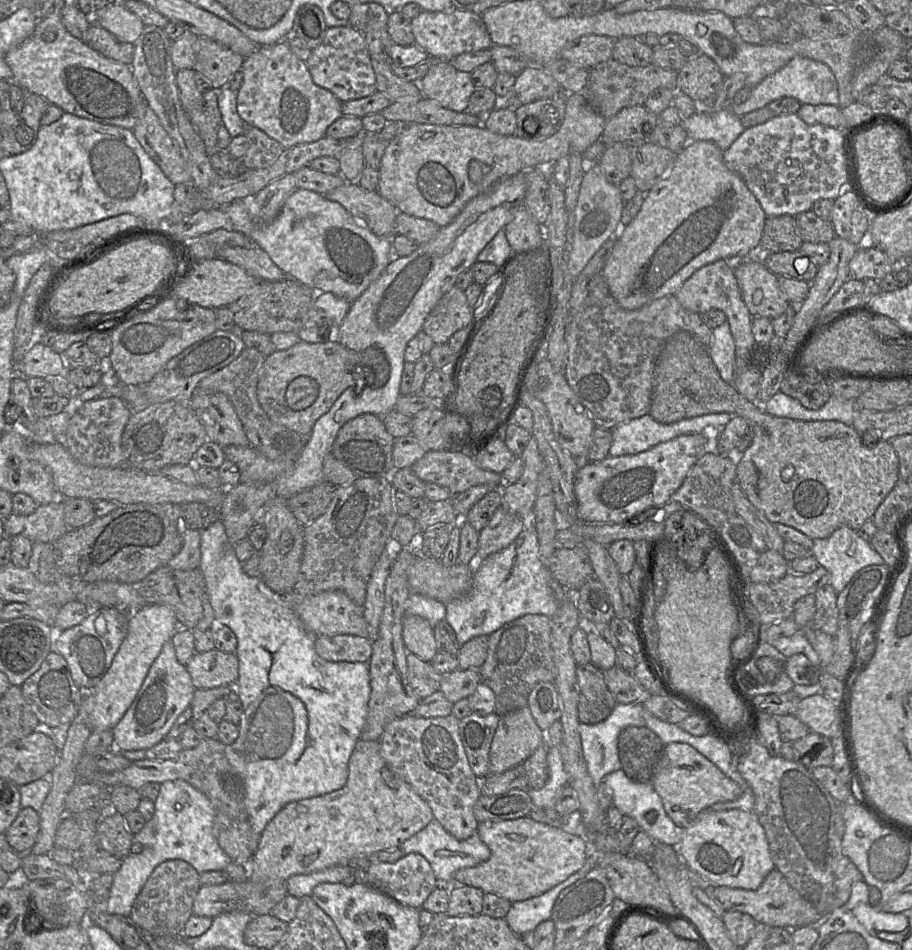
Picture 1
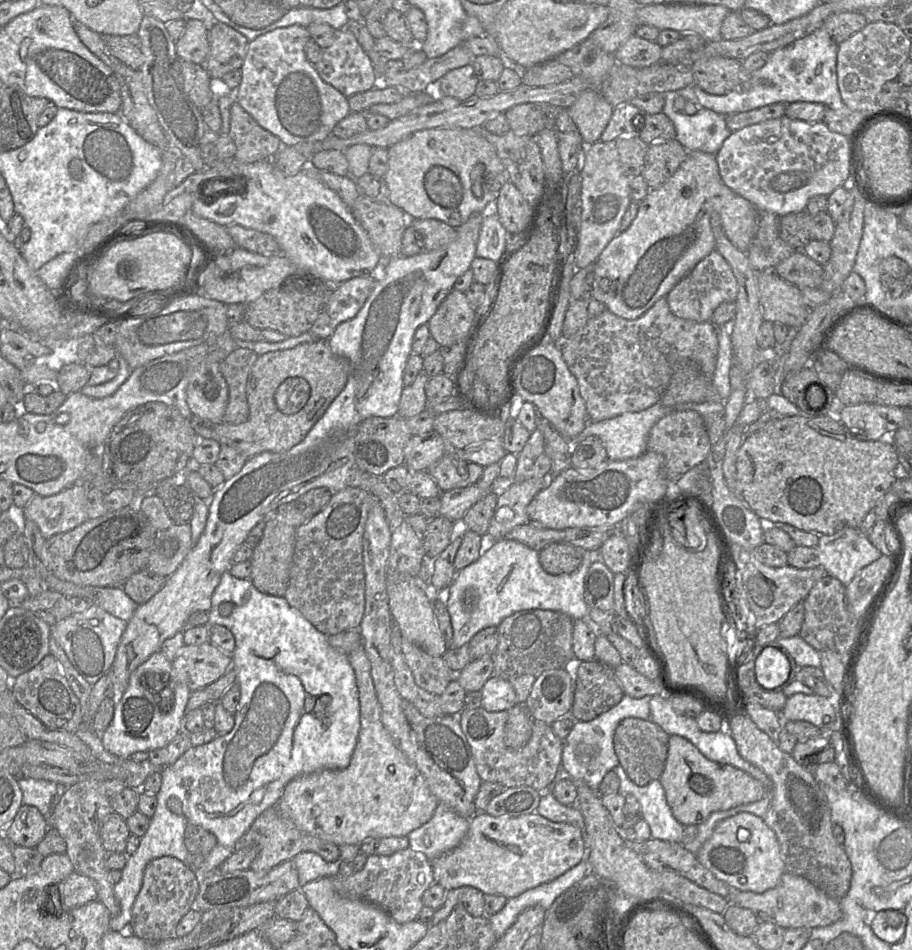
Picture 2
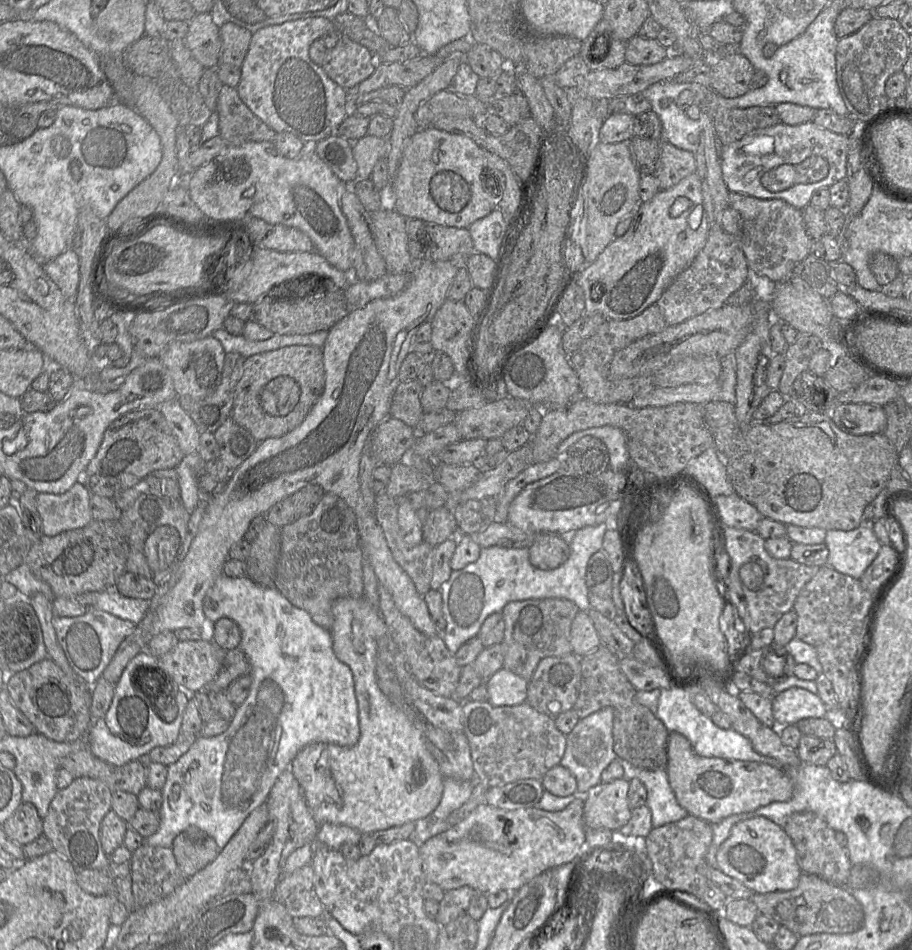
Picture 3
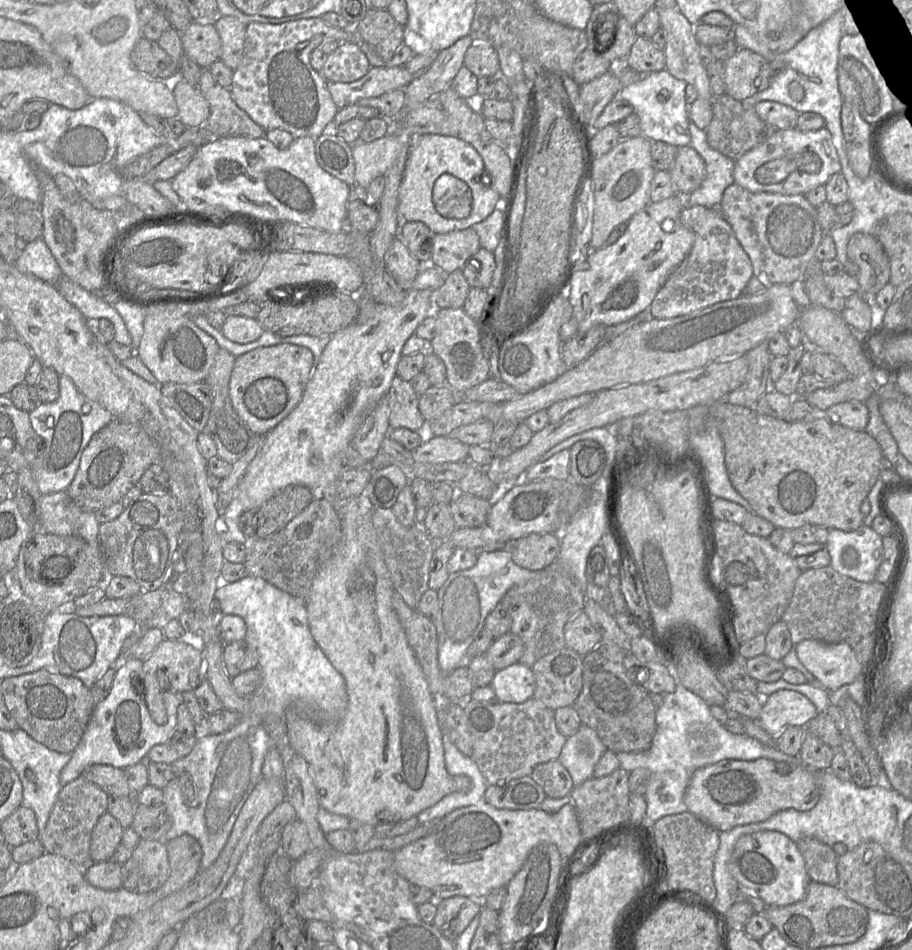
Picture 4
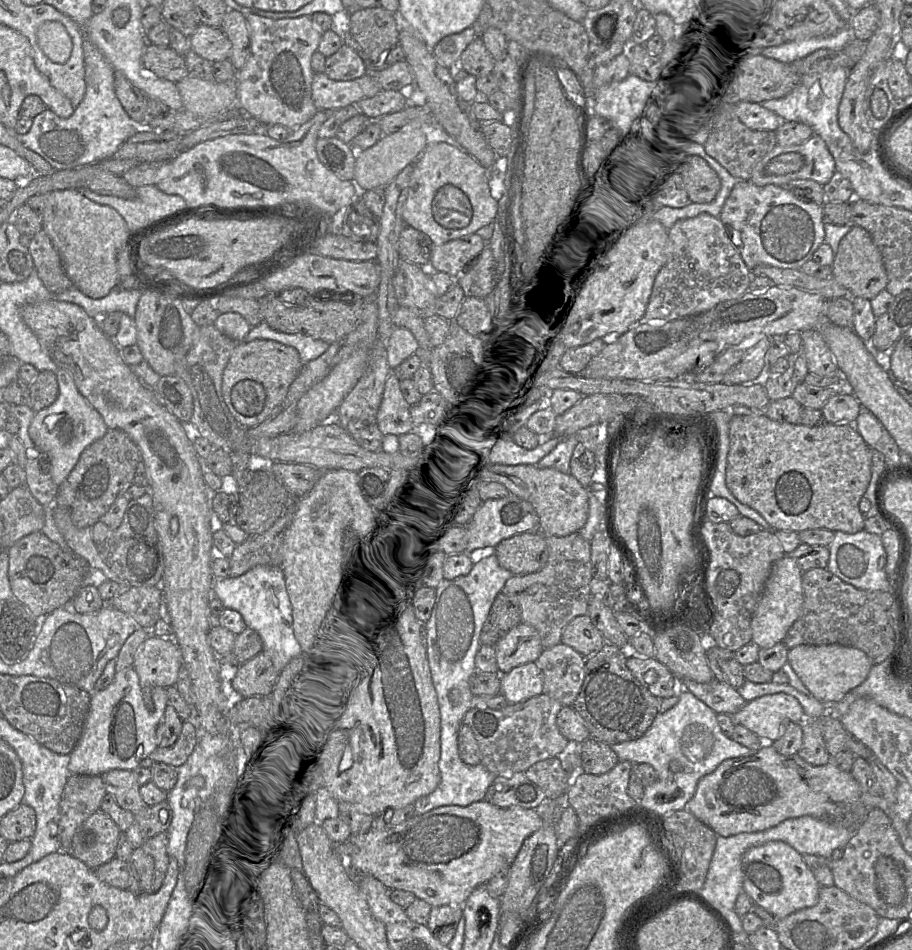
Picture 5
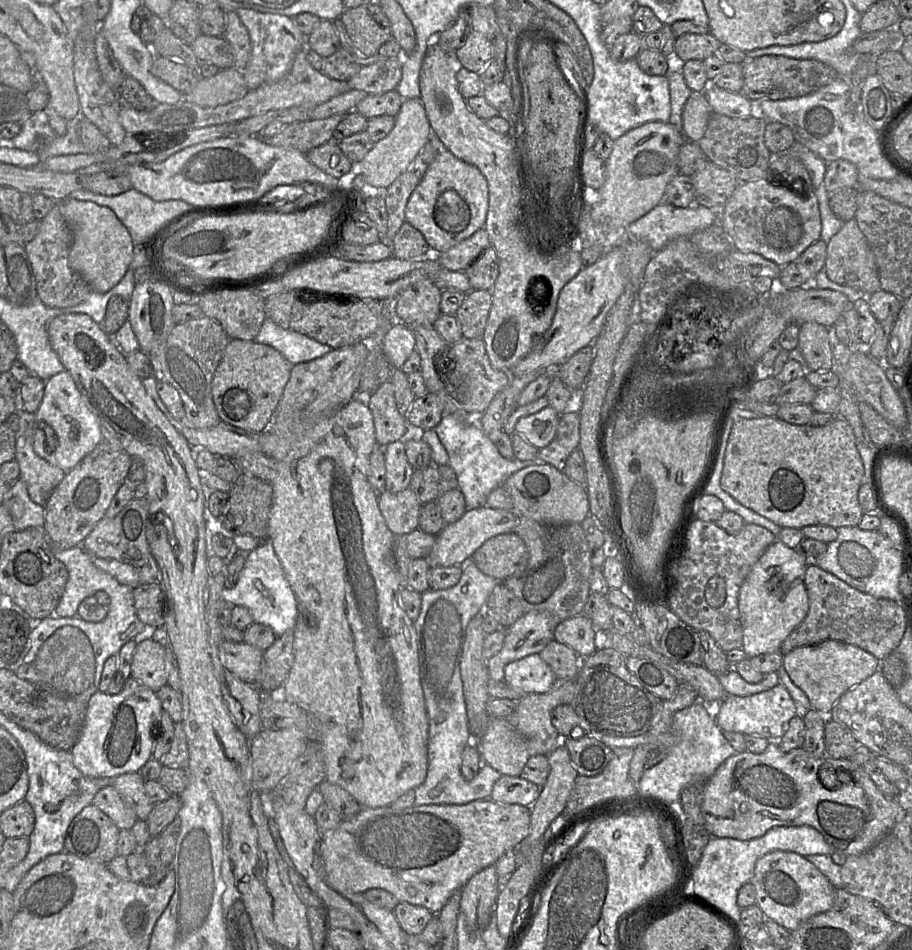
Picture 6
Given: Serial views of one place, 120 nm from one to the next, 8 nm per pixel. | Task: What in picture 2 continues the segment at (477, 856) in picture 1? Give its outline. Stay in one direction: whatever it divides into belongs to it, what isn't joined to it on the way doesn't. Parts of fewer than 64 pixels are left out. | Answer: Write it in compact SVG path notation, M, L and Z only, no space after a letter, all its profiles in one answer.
M439 803L433 817L407 835L409 848L425 854L432 861L456 848L466 836L469 826L470 819Z

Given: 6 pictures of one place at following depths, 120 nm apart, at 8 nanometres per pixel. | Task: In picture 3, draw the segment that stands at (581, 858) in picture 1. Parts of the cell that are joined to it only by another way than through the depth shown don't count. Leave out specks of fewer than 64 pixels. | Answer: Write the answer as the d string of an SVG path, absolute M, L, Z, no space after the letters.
M581 795L558 812L549 812L538 807L505 810L488 803L479 805L460 823L420 844L421 865L427 882L437 884L444 891L469 886L485 895L501 890L515 892L546 870L579 861L586 849L585 801L586 795Z

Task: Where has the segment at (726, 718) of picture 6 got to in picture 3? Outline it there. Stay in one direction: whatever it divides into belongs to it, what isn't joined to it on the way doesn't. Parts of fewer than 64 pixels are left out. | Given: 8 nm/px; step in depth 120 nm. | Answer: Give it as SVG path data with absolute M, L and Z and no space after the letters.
M792 687L772 698L772 712L778 727L783 727L806 718L823 718L827 707L817 694Z

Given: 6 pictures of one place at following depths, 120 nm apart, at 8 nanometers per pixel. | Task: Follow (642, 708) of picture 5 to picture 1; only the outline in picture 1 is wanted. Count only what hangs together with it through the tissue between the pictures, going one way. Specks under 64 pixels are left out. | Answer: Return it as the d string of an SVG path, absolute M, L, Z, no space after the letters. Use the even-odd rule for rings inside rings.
M590 662L577 665L576 678L579 686L579 721L587 725L603 722L617 705L606 684L604 672ZM627 726L618 737L622 769L634 782L650 782L664 750L660 737L647 726Z

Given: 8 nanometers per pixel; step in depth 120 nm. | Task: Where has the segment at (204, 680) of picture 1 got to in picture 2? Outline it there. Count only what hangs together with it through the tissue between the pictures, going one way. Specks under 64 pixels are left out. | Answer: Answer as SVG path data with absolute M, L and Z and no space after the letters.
M209 642L200 645L184 645L174 660L170 676L173 682L184 683L191 692L205 688L222 677L232 666L232 655Z

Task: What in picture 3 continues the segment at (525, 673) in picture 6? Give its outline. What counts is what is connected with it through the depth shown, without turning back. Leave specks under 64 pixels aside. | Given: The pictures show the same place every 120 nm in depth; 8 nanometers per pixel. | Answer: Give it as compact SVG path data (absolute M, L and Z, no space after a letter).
M504 667L485 684L493 706L515 706L526 702L529 682Z

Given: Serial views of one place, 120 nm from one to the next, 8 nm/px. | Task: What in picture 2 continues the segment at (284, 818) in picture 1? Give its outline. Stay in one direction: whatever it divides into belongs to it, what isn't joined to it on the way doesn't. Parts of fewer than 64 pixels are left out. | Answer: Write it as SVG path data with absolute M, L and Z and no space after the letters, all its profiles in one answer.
M364 648L352 651L348 660L355 672L361 722L349 766L296 777L275 805L300 830L337 846L360 845L368 838L407 836L427 823L439 804L415 763L395 745L383 726L382 709Z

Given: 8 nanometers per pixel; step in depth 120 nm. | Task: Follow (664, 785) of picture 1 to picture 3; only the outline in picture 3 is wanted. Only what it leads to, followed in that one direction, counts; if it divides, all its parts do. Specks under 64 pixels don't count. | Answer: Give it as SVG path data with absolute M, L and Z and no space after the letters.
M678 732L669 734L666 771L680 806L689 815L710 824L734 814L754 811L772 802L788 801L795 790L793 778L783 767L754 761L701 757L695 753L689 740Z

